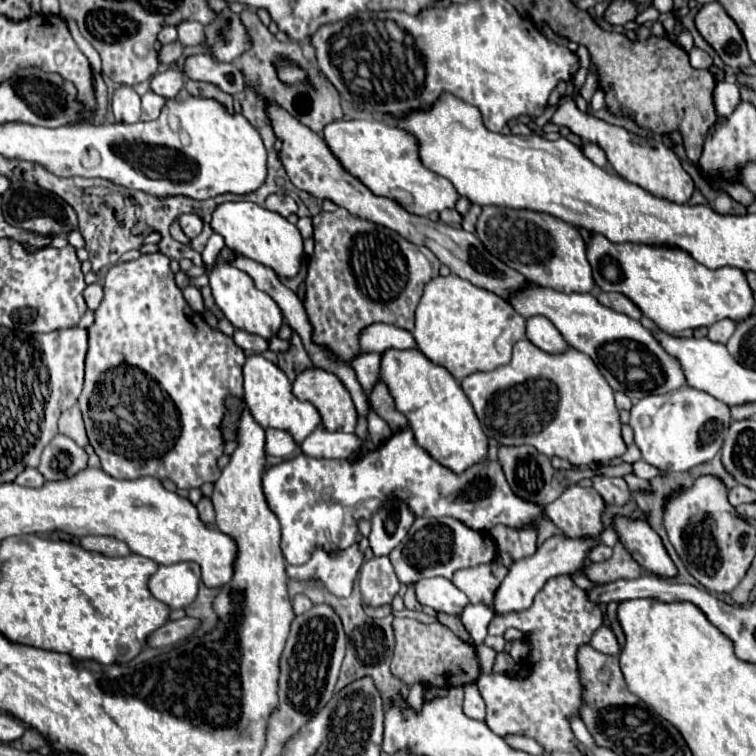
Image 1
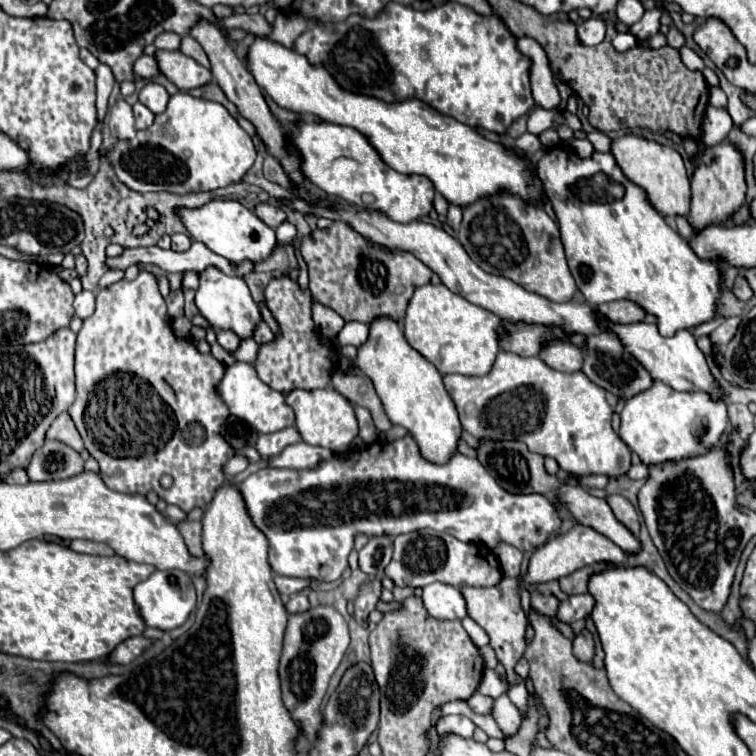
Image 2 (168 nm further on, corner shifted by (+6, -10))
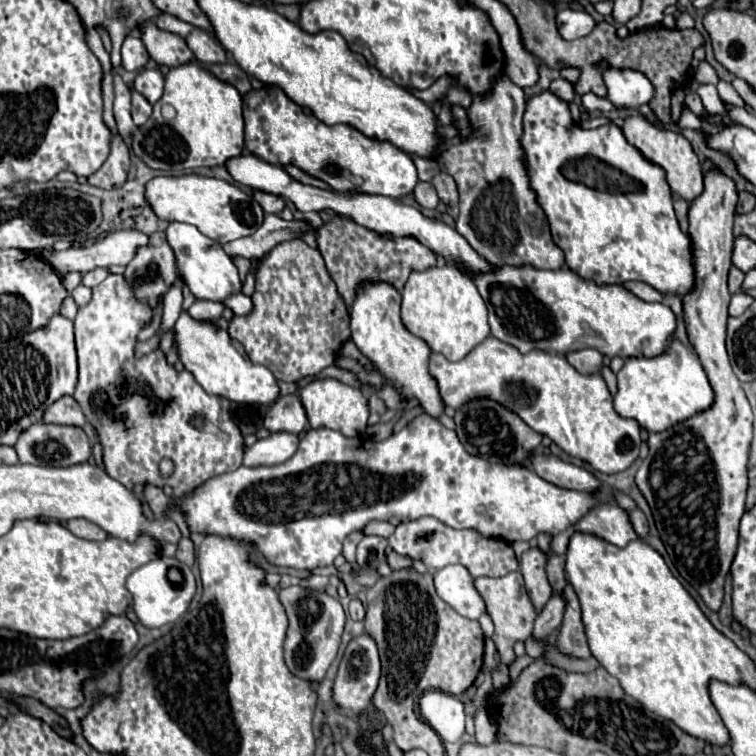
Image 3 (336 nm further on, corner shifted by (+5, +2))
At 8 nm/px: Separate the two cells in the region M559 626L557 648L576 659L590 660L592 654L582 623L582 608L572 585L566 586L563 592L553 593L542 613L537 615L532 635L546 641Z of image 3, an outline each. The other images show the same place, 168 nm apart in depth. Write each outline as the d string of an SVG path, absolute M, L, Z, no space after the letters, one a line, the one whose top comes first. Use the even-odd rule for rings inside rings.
M572 585L566 586L563 595L567 600L565 616L562 619L558 633L557 648L576 659L590 660L592 654L588 645L588 638L582 623L582 608Z
M563 592L553 593L553 596L542 609L542 613L537 615L534 622L532 635L540 640L546 641L550 634L559 626L565 616L567 600Z

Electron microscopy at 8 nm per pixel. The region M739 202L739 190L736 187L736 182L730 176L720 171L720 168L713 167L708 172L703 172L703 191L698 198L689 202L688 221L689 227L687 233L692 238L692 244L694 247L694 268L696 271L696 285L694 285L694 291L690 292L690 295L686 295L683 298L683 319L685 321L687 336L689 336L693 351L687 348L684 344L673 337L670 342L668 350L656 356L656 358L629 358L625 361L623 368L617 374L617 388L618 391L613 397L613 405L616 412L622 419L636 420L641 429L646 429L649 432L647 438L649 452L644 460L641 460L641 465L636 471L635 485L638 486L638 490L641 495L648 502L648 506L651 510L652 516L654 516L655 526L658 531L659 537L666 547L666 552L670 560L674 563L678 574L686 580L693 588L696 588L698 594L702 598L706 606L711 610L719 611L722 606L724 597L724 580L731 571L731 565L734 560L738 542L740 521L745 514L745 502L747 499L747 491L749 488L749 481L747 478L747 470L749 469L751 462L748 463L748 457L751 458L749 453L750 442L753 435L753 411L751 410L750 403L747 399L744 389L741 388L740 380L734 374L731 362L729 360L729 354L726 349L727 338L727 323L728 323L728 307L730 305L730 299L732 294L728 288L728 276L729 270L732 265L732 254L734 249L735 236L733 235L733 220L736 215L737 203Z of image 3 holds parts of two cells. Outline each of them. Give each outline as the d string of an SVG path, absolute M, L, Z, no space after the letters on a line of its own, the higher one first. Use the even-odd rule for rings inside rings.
M713 167L703 172L703 191L698 198L689 202L687 233L692 238L694 247L694 268L696 285L690 295L683 298L683 319L687 336L689 336L693 353L700 359L706 371L710 385L714 389L715 402L709 411L685 420L665 430L665 432L649 433L647 438L649 452L636 471L635 485L648 502L659 537L666 547L670 560L674 563L678 574L693 588L696 588L706 606L719 611L724 597L724 580L731 571L738 542L740 521L745 514L745 502L749 481L747 470L750 442L753 435L753 411L747 399L740 380L734 374L729 354L726 349L728 307L732 294L728 288L729 270L732 265L732 254L735 236L733 235L733 220L739 202L739 190L736 182L730 176Z
M673 337L668 350L656 358L629 358L617 374L618 391L613 397L613 405L622 419L636 420L641 429L649 433L665 432L685 420L693 418L700 412L713 408L715 394L700 359L684 344Z

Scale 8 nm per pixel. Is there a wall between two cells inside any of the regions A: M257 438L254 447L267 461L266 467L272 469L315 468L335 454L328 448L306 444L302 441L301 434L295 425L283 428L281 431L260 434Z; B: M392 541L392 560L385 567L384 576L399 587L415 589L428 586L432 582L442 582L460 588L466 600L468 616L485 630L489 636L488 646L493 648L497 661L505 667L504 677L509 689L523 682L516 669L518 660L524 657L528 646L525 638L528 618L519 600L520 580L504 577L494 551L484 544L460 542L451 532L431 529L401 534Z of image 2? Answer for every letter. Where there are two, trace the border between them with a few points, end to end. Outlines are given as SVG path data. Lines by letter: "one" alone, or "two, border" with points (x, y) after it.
A: two, border (301, 441), (289, 444), (278, 454), (266, 460)
B: two, border (504, 577), (494, 585), (467, 585), (461, 589)

